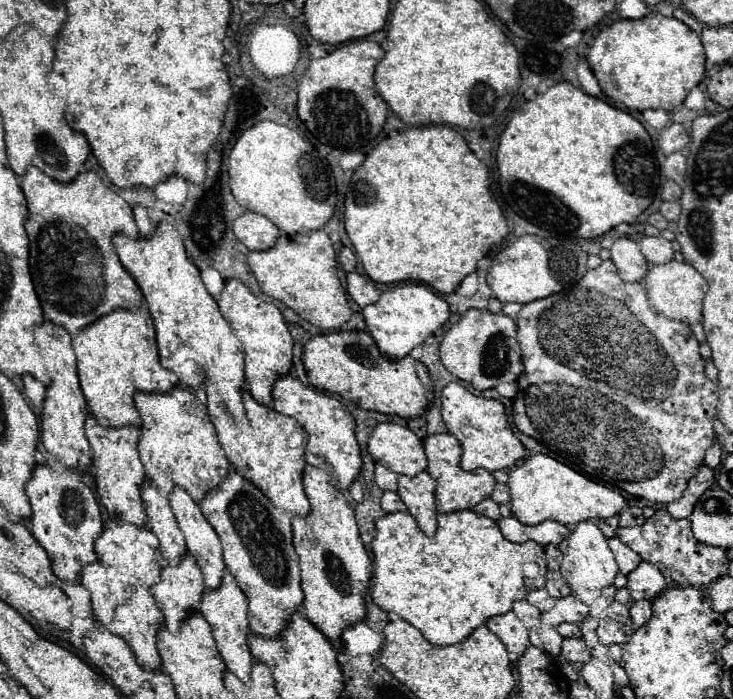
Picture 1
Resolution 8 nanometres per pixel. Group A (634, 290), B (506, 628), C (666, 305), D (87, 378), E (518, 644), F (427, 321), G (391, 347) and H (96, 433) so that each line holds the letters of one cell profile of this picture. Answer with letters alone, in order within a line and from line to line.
A
B E
C
D
F G
H

